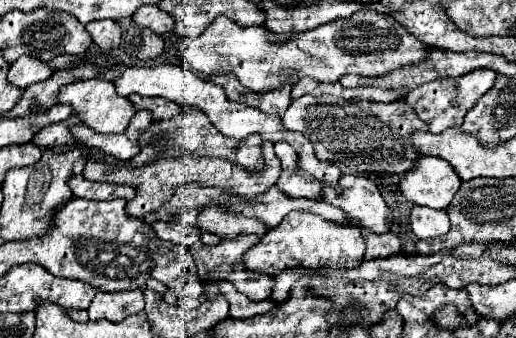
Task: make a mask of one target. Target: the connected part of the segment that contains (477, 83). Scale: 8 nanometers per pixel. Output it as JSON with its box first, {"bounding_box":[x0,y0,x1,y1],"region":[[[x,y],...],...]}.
{"bounding_box":[405,70,495,134],"region":[[[473,70],[465,76],[459,78],[439,78],[433,80],[425,86],[417,86],[415,90],[411,90],[405,98],[405,102],[409,106],[413,106],[413,110],[417,110],[417,116],[425,122],[429,122],[429,132],[433,134],[441,134],[447,128],[455,128],[463,124],[463,118],[467,114],[467,110],[473,108],[473,104],[493,88],[495,84],[495,72],[493,70]]]}

